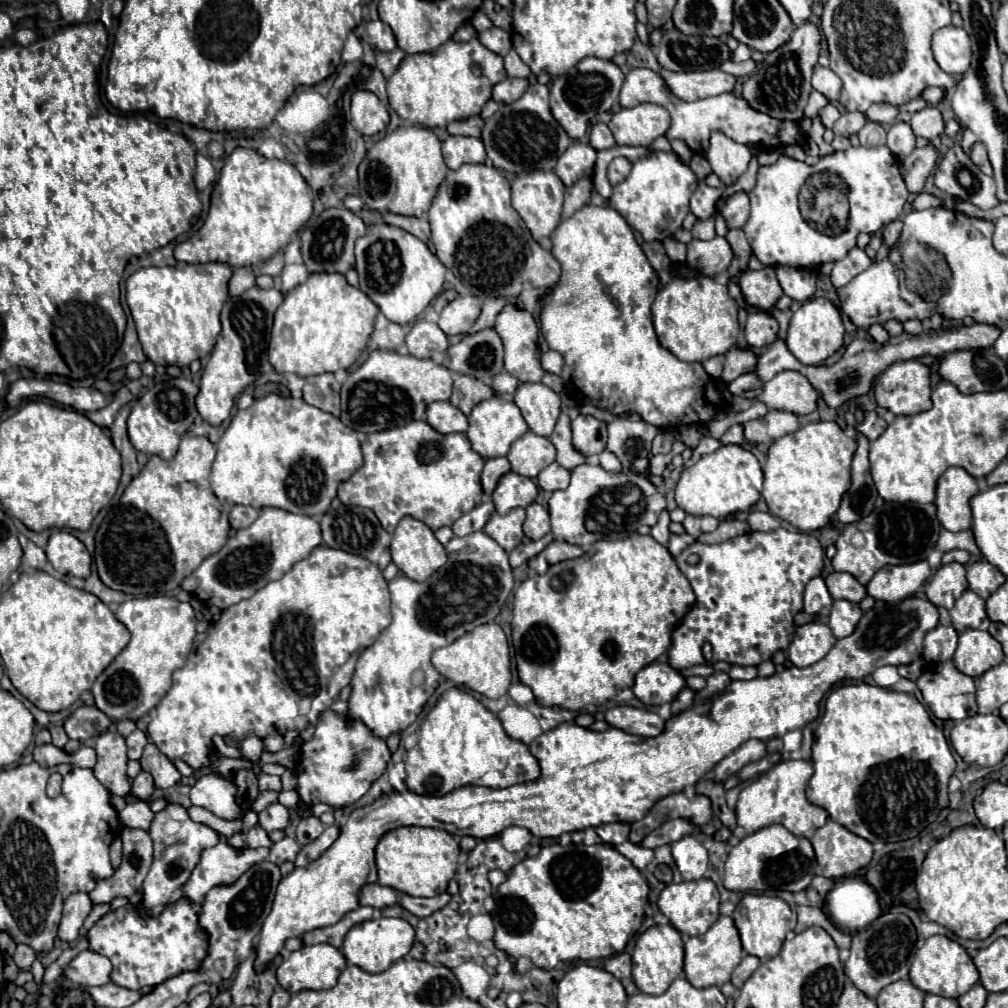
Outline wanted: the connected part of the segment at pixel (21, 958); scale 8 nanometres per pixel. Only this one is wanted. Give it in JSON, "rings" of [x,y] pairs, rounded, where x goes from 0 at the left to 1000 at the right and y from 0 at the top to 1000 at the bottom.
{"rings":[[[18,938],[18,939],[16,939],[14,953],[16,953],[16,957],[18,957],[20,961],[30,961],[30,957],[32,957],[34,951],[36,951],[36,945],[30,943],[30,939],[26,939],[26,938]]]}

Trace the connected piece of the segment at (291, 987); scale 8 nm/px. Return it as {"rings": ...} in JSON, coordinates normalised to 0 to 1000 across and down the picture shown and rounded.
{"rings":[[[317,936],[317,938],[304,938],[280,953],[276,959],[276,975],[286,985],[296,985],[302,981],[329,981],[343,959],[343,951],[337,941]]]}

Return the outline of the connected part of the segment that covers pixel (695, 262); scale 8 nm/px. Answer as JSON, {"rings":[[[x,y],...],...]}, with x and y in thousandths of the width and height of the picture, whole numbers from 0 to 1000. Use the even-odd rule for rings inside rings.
{"rings":[[[708,235],[704,239],[687,237],[683,241],[681,265],[685,269],[708,275],[722,267],[726,261],[726,247],[718,235]]]}

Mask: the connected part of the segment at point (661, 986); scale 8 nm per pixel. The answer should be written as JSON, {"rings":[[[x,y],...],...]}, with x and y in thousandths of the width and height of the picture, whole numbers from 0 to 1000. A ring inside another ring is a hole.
{"rings":[[[649,918],[633,930],[627,945],[627,969],[637,985],[657,987],[665,979],[665,975],[677,967],[677,957],[679,957],[679,936],[675,924],[669,922],[667,918]]]}

